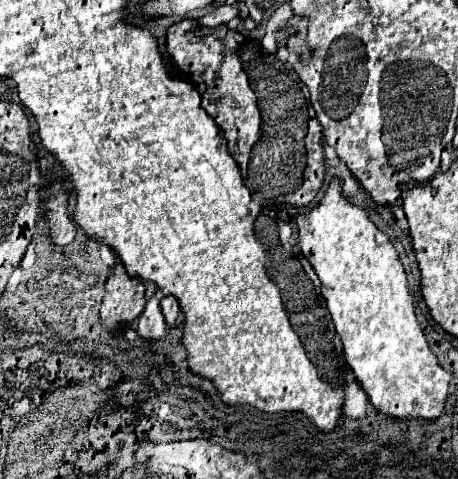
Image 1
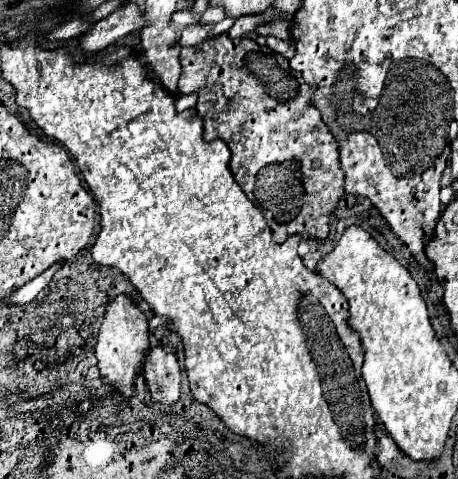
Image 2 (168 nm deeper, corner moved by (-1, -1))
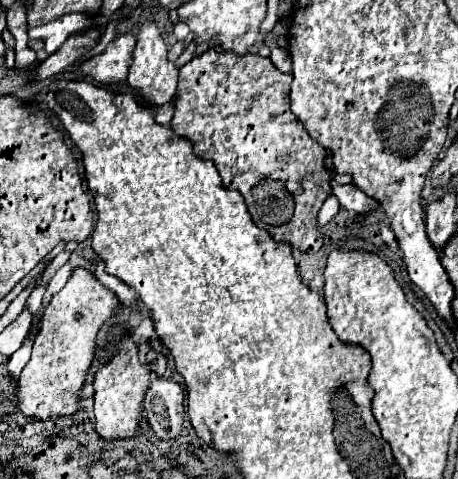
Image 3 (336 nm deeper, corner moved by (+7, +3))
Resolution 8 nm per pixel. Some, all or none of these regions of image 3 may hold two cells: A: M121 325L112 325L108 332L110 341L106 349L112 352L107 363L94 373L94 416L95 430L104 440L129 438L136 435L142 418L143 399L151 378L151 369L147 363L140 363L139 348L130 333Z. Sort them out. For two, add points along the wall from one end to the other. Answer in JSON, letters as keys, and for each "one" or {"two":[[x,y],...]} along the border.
{"A":"one"}

